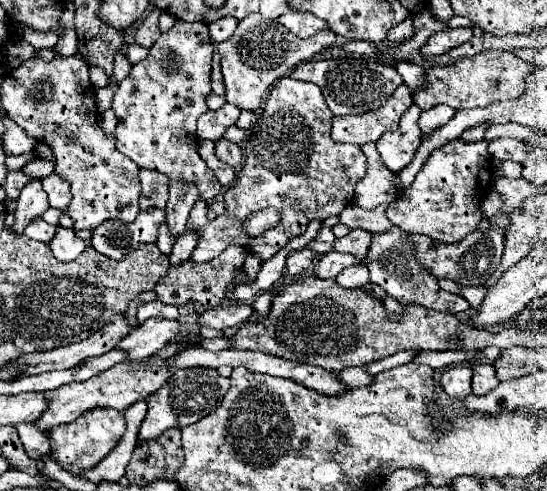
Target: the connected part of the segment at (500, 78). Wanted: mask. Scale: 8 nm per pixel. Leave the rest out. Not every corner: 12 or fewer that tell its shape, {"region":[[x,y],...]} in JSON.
{"region":[[485,51],[425,71],[419,109],[487,107],[525,91],[531,65]]}

